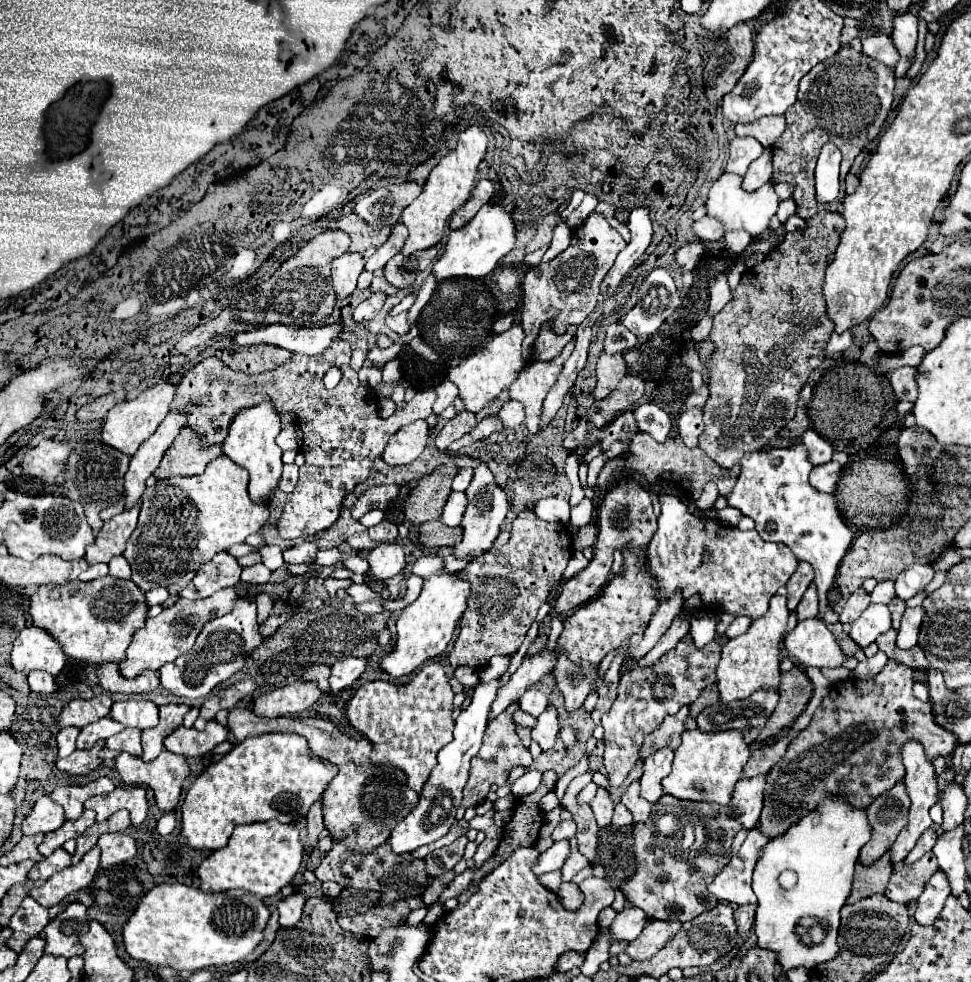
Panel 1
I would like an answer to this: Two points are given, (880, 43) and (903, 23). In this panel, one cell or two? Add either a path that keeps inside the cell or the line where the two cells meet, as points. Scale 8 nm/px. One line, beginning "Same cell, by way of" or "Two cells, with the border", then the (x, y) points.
Two cells, with the border (891, 36), (892, 42), (894, 43), (894, 46), (896, 47), (896, 50), (899, 54), (897, 66), (894, 68)

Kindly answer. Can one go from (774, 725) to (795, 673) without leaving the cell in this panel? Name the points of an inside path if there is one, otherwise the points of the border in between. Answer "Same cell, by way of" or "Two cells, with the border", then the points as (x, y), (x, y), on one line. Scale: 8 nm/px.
Same cell, by way of (792, 703)

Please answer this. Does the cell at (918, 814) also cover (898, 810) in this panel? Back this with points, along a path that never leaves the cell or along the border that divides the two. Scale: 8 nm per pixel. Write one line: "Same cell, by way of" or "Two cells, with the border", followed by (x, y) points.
Two cells, with the border (889, 852), (891, 843), (894, 842), (907, 824), (910, 797), (908, 796), (904, 781)

